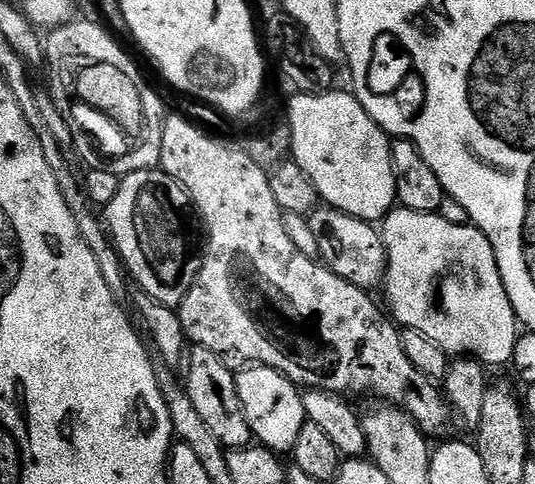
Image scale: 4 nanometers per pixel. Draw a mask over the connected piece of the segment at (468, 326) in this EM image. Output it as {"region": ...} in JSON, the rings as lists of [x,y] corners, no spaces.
{"region":[[[397,206],[384,217],[382,221],[382,235],[384,237],[384,245],[388,247],[388,275],[386,277],[386,289],[388,288],[388,304],[392,307],[391,315],[394,317],[397,325],[404,328],[413,328],[422,334],[426,334],[426,338],[430,338],[439,348],[443,348],[445,352],[456,358],[472,357],[485,365],[504,364],[513,359],[516,355],[518,347],[518,331],[516,332],[516,324],[518,328],[518,317],[515,308],[512,306],[512,299],[508,296],[508,287],[504,284],[504,278],[500,273],[500,263],[496,260],[496,251],[489,240],[487,232],[479,226],[468,224],[455,224],[452,220],[440,216],[436,212],[419,212],[413,208]]]}

